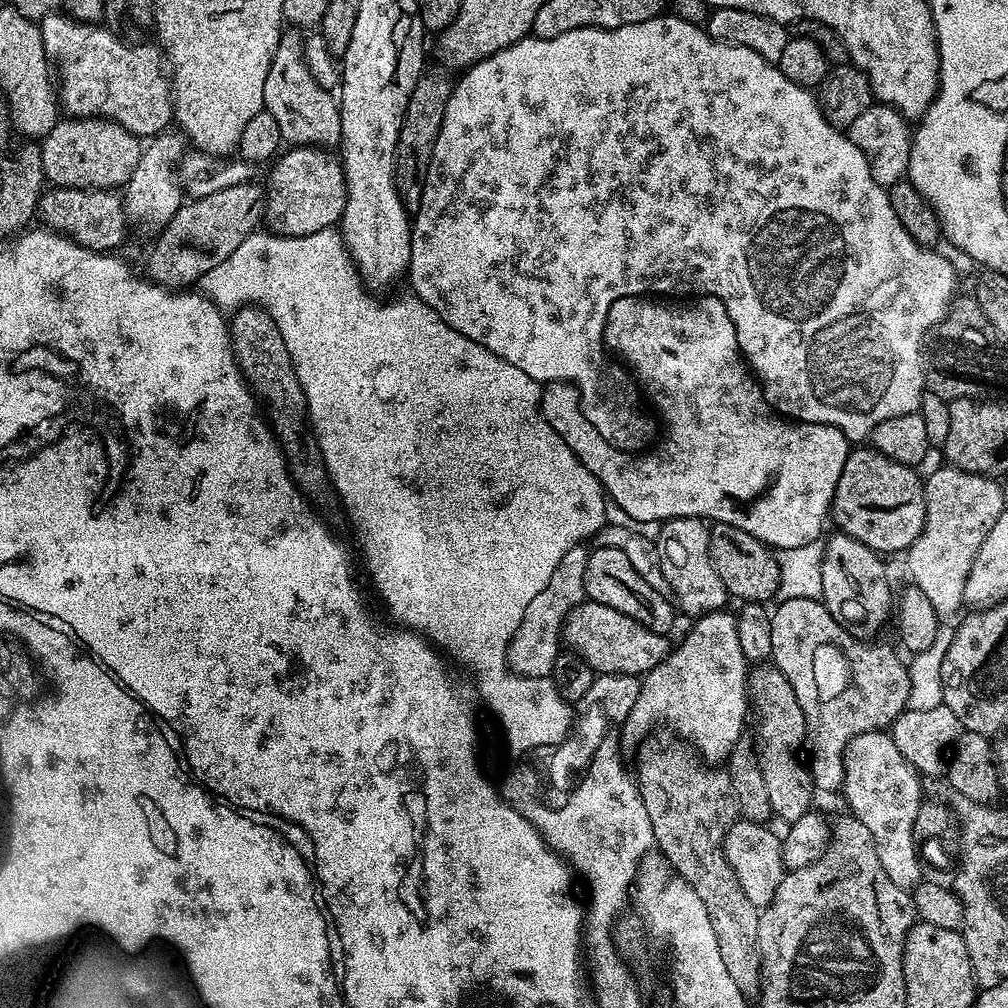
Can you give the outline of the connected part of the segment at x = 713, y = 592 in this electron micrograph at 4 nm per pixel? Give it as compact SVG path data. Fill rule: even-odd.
M679 516L663 521L659 528L660 565L662 574L666 574L666 582L672 587L675 607L691 618L721 611L730 597L726 586L722 586L722 578L718 578L714 570L714 562L710 562L709 525L699 516Z

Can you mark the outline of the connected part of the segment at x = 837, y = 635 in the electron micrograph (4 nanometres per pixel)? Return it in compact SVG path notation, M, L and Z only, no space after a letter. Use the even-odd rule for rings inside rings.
M792 598L790 600L780 600L777 603L777 608L771 609L771 622L770 622L770 635L771 635L771 647L772 647L772 655L770 657L771 663L774 667L779 670L788 679L790 682L790 686L794 686L794 698L798 698L798 706L802 706L802 714L806 718L806 730L808 731L806 737L806 744L807 747L810 749L812 747L812 760L810 756L810 771L812 773L812 787L815 789L817 793L820 792L836 792L839 793L844 786L844 752L848 749L848 744L854 739L858 738L860 734L866 734L867 732L878 732L881 730L888 730L891 729L892 724L902 715L908 707L907 698L910 695L910 678L908 677L908 664L905 663L903 660L900 661L898 657L896 657L896 652L894 649L891 648L888 644L872 644L876 642L869 642L867 639L864 638L857 638L852 635L851 632L848 631L847 628L844 628L842 625L839 624L837 620L830 614L830 610L826 610L826 606L821 602L819 599L810 599L810 598Z

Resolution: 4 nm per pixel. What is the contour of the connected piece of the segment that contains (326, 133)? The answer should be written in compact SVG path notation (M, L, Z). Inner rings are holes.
M285 31L281 35L280 44L270 62L270 70L266 74L266 86L264 87L264 111L274 114L274 122L278 122L280 138L285 145L319 146L325 150L335 149L339 145L342 134L340 105L337 97L329 89L323 88L310 74L308 61L305 60L304 50L301 47L301 37L296 37L297 33L292 32Z

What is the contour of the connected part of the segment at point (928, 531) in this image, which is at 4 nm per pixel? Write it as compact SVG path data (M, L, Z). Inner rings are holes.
M943 466L936 468L924 480L924 497L926 498L926 522L922 534L906 550L908 556L908 572L912 575L911 583L926 598L930 600L930 606L934 608L937 616L952 618L959 610L960 604L965 603L964 587L966 578L970 574L972 560L976 557L978 546L990 534L990 526L998 522L1002 510L1006 507L1004 492L1000 489L1001 481L991 476L979 476L973 472L963 472L960 468Z

